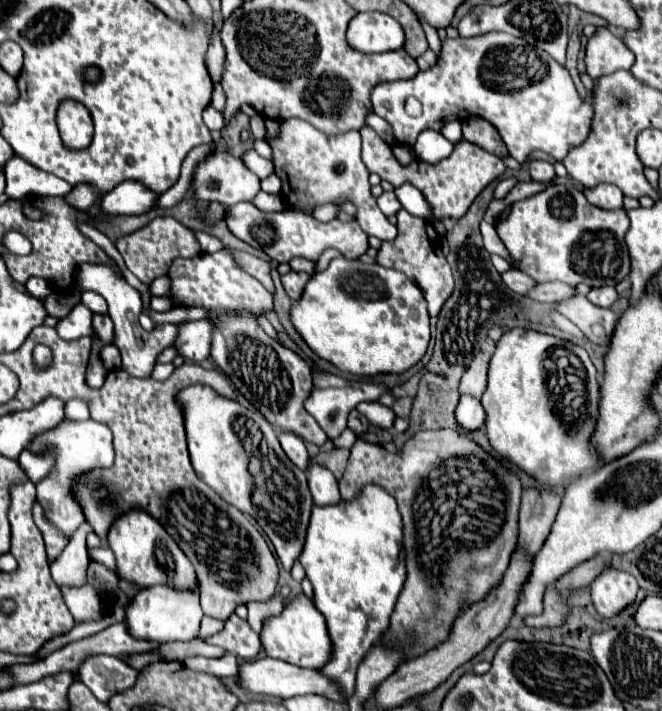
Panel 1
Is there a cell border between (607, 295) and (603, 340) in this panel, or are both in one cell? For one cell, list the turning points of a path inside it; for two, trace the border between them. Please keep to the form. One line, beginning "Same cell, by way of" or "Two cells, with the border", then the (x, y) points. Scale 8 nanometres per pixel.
Two cells, with the border (586, 295), (586, 297), (589, 299), (589, 302), (592, 302), (595, 306), (600, 306), (601, 308), (606, 309), (615, 308)

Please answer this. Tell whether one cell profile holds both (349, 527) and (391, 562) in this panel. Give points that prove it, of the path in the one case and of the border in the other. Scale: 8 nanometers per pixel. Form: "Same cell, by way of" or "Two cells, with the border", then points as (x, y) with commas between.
Same cell, by way of (364, 548), (385, 566)

